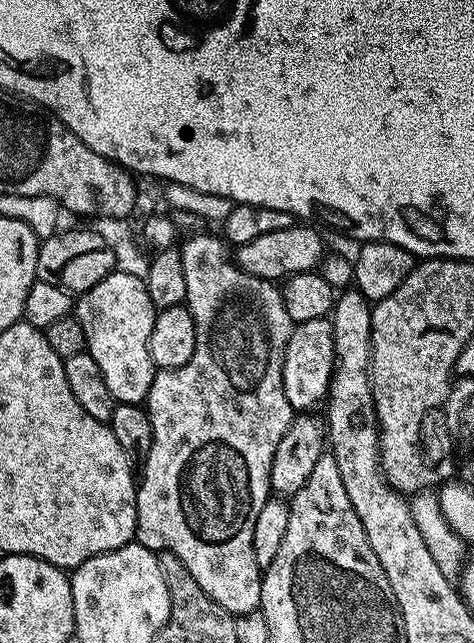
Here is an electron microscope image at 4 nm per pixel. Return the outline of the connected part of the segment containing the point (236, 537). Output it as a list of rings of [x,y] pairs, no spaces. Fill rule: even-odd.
[[[219,235],[192,236],[184,244],[184,249],[178,255],[178,261],[183,268],[185,280],[186,307],[196,331],[196,345],[190,362],[181,368],[171,368],[168,372],[157,371],[148,391],[146,411],[152,427],[150,450],[143,457],[144,473],[139,473],[136,486],[136,534],[135,543],[146,546],[157,554],[169,552],[182,562],[182,566],[194,578],[201,590],[213,600],[225,613],[232,612],[233,617],[245,616],[254,612],[260,606],[260,582],[262,572],[254,562],[252,554],[252,535],[254,522],[258,518],[258,510],[270,499],[269,480],[271,464],[278,444],[291,427],[294,419],[294,409],[284,393],[284,355],[286,346],[292,337],[294,327],[290,314],[286,314],[283,291],[273,281],[263,280],[242,270],[236,263],[229,245]]]

